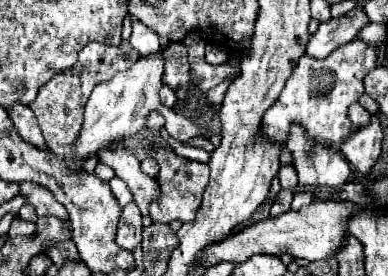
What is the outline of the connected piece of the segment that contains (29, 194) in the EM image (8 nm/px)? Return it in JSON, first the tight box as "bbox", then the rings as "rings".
{"bbox":[20,181,66,217],"rings":[[[22,181],[20,183],[20,195],[26,199],[26,203],[30,203],[36,209],[38,217],[44,215],[66,215],[66,209],[62,207],[62,203],[58,203],[54,199],[54,195],[36,183],[30,181]]]}

